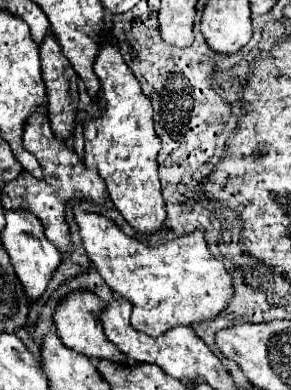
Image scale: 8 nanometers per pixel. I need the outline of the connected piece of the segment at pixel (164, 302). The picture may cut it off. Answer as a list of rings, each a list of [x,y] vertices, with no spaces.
[[[80,208],[74,214],[90,262],[110,290],[132,304],[132,328],[138,332],[158,338],[180,324],[210,322],[230,304],[234,296],[232,276],[210,254],[200,230],[174,238],[168,244],[150,246],[128,238],[114,222],[100,214],[86,214]]]

